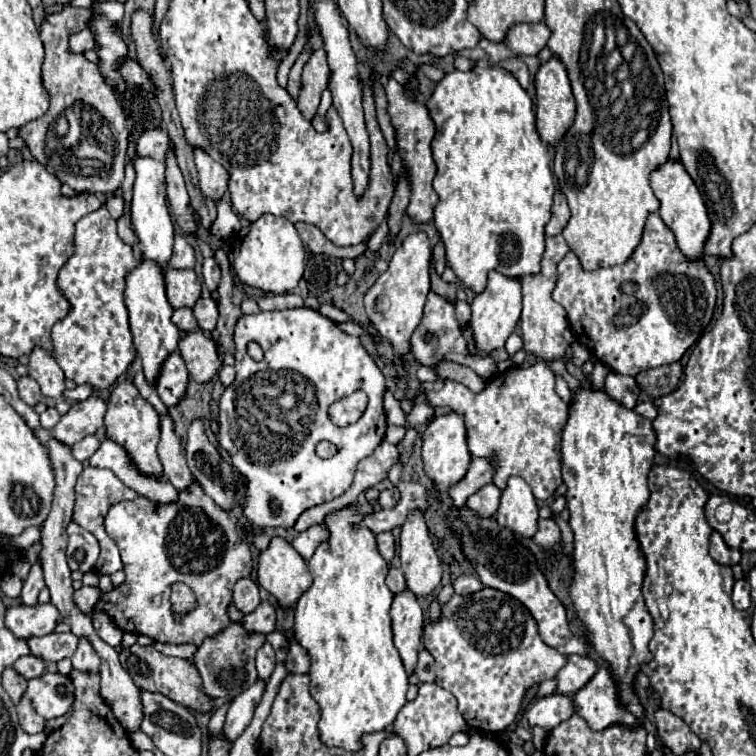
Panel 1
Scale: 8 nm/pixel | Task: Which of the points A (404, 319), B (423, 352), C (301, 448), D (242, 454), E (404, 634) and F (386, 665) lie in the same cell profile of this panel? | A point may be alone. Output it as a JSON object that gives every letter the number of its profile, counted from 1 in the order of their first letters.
{"A":1,"B":2,"C":3,"D":3,"E":4,"F":5}

